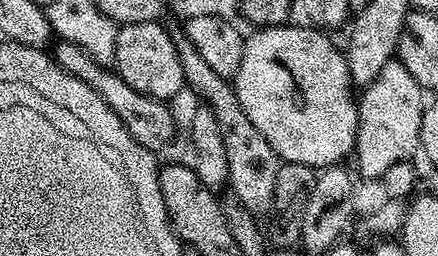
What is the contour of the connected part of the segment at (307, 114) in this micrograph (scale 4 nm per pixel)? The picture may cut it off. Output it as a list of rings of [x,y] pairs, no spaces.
[[[312,25],[292,27],[261,26],[244,40],[242,65],[238,65],[238,73],[234,86],[238,93],[238,101],[242,101],[242,109],[246,109],[246,117],[250,117],[254,129],[266,137],[270,149],[283,162],[306,165],[313,169],[335,167],[345,162],[344,158],[353,154],[356,146],[356,123],[360,120],[358,99],[354,94],[348,61],[343,50],[332,44],[331,34]]]

